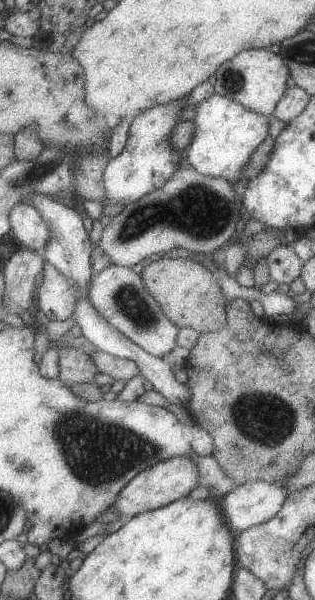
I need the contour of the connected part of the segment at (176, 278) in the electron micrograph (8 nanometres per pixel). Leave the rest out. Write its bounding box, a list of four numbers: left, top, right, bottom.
[140,257,226,334]

